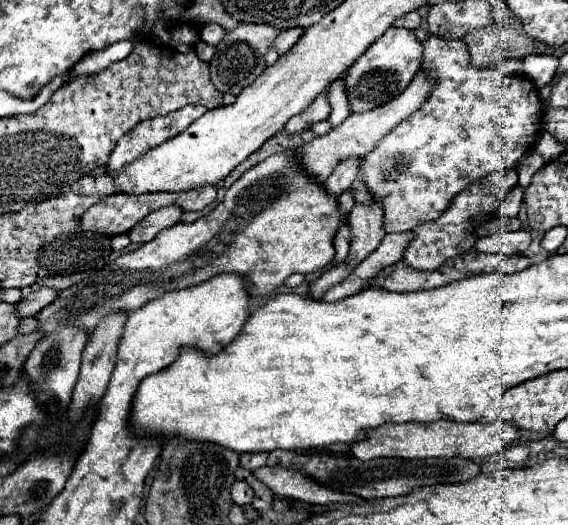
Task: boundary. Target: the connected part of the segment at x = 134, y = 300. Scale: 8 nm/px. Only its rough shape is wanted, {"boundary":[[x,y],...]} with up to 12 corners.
{"boundary":[[292,150],[62,290],[38,332],[90,334],[224,272],[266,296],[328,268],[344,216]]}

